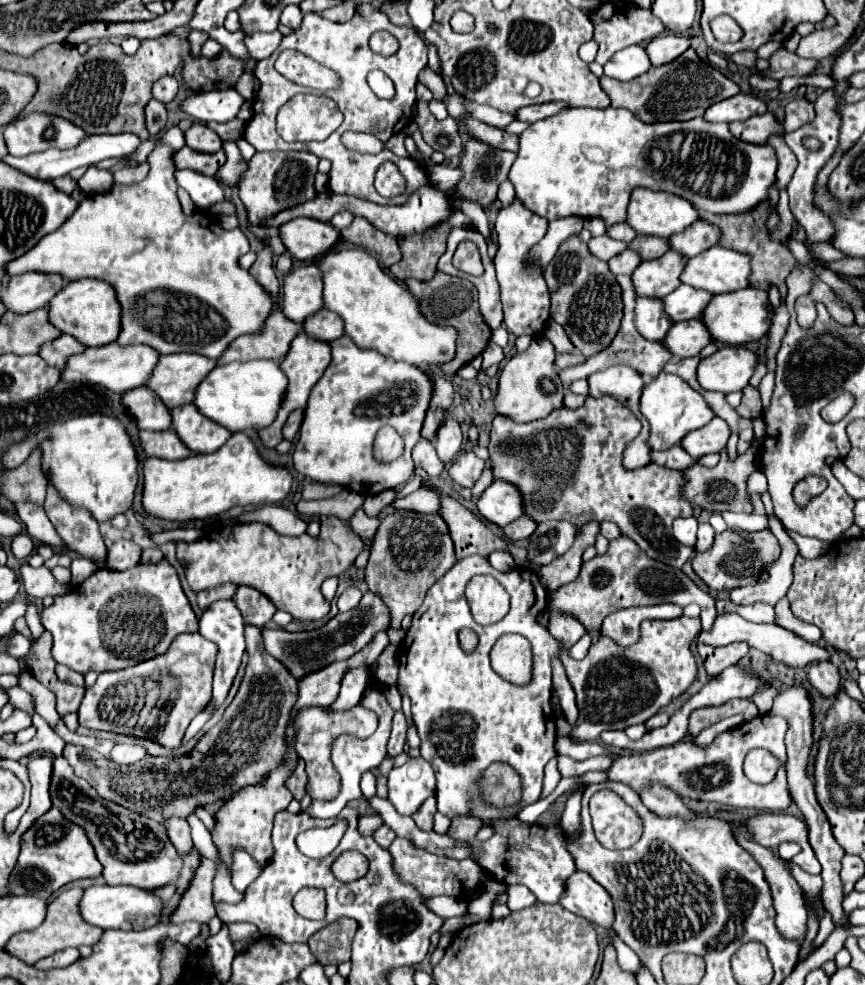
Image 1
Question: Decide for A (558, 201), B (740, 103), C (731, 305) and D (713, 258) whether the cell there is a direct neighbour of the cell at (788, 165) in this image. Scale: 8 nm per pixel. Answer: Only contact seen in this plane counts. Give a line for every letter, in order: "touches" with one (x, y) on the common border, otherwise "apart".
A: touches (776, 160)
B: apart
C: apart
D: apart

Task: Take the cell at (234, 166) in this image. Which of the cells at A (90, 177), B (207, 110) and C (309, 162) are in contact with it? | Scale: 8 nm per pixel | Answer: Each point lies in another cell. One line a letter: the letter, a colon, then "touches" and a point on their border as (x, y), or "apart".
A: apart
B: apart
C: touches (241, 174)

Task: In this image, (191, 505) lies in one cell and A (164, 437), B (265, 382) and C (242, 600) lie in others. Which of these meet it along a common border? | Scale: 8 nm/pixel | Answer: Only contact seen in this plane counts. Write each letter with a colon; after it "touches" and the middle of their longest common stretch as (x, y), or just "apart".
A: touches (170, 459)
B: touches (240, 431)
C: apart

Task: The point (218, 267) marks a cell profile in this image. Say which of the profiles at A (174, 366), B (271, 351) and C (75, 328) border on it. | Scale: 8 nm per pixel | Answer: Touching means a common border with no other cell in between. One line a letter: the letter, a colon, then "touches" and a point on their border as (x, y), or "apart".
A: touches (192, 352)
B: touches (248, 334)
C: touches (115, 293)

